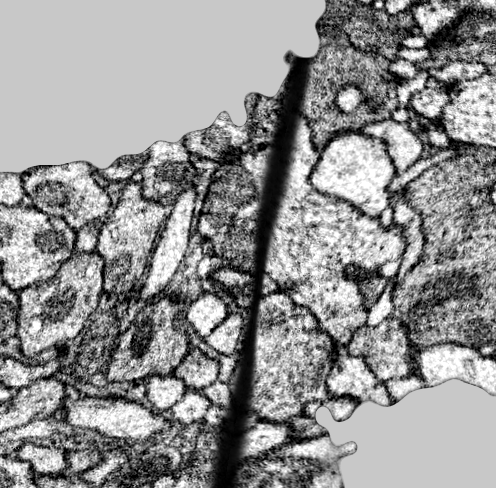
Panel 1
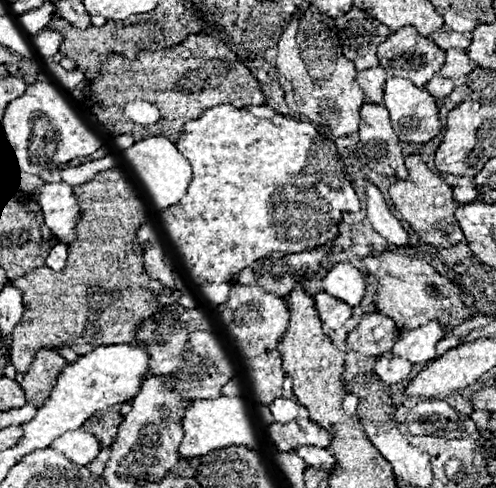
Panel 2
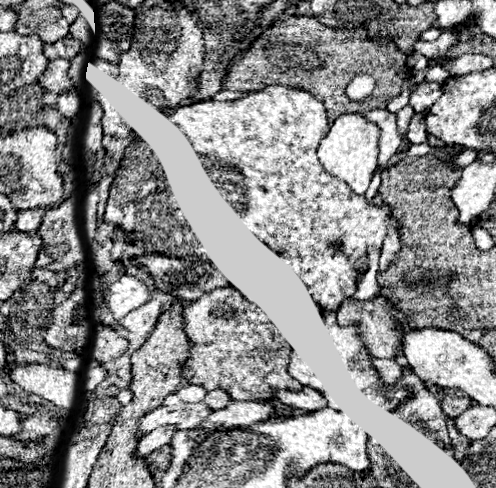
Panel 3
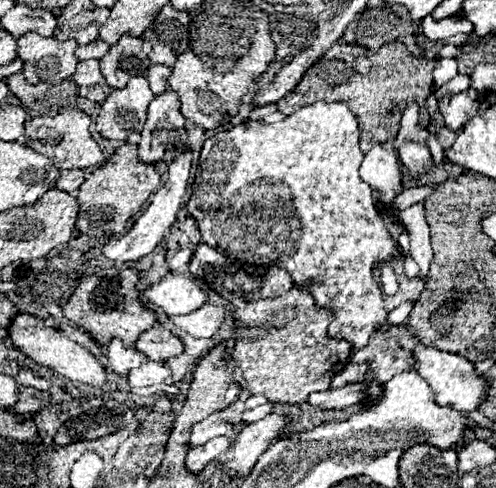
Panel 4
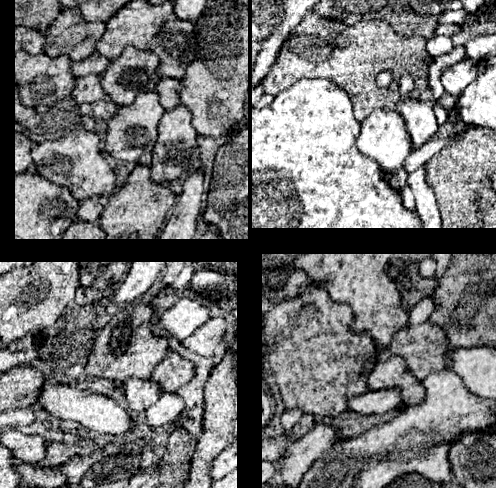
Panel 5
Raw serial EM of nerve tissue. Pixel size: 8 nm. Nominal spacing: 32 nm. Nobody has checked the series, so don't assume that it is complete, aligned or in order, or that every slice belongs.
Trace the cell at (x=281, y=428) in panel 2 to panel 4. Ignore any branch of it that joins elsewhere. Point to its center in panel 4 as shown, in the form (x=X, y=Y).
(x=204, y=431)

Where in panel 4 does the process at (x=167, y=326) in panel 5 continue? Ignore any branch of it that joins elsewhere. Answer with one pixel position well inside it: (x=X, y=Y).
(x=180, y=294)

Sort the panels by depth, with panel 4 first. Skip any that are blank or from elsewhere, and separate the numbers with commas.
4, 5, 1, 3, 2

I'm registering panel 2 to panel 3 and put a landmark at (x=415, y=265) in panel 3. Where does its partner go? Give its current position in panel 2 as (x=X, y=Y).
(x=130, y=278)

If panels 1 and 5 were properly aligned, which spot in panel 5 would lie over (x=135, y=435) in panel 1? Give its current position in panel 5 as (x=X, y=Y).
(x=115, y=431)

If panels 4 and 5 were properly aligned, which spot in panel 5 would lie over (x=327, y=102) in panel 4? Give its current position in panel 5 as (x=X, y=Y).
(x=309, y=79)

